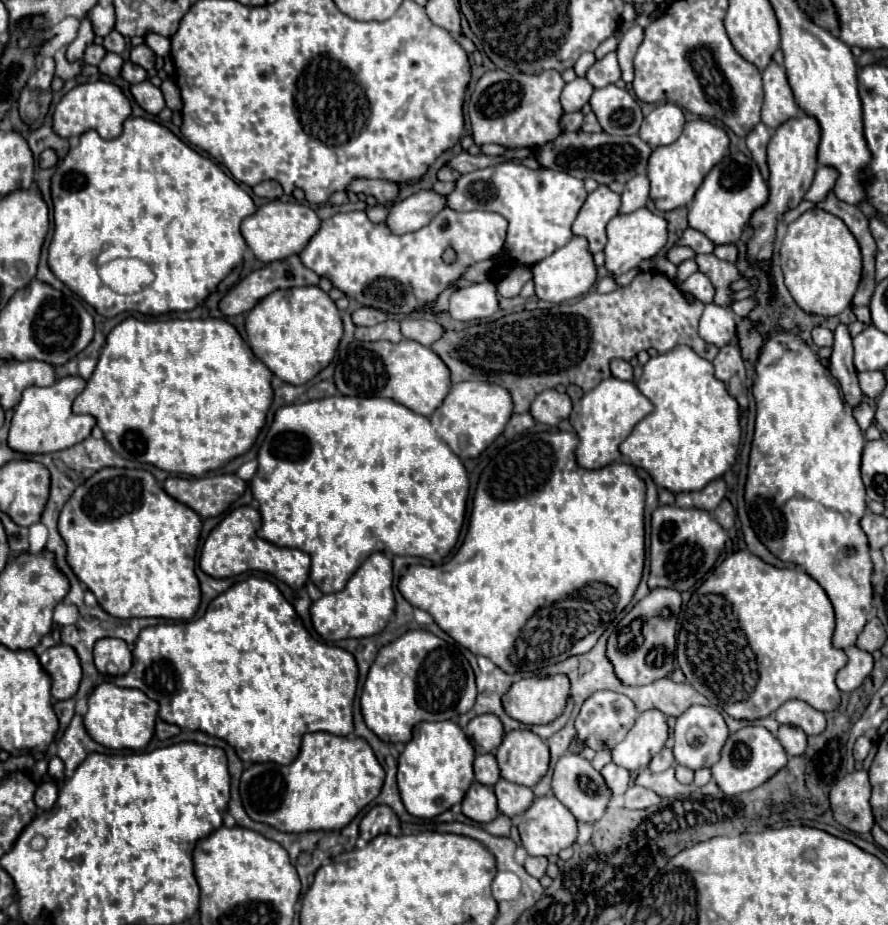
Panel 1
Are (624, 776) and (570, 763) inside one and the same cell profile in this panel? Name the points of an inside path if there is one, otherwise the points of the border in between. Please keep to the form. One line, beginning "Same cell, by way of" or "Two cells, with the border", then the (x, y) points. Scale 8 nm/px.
Two cells, with the border (600, 771), (600, 773), (603, 775), (603, 778), (605, 779), (607, 788), (611, 791), (613, 799)

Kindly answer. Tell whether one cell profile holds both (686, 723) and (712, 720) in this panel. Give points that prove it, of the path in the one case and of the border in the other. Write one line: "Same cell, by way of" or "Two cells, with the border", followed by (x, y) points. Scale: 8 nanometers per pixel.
Same cell, by way of (701, 717)

